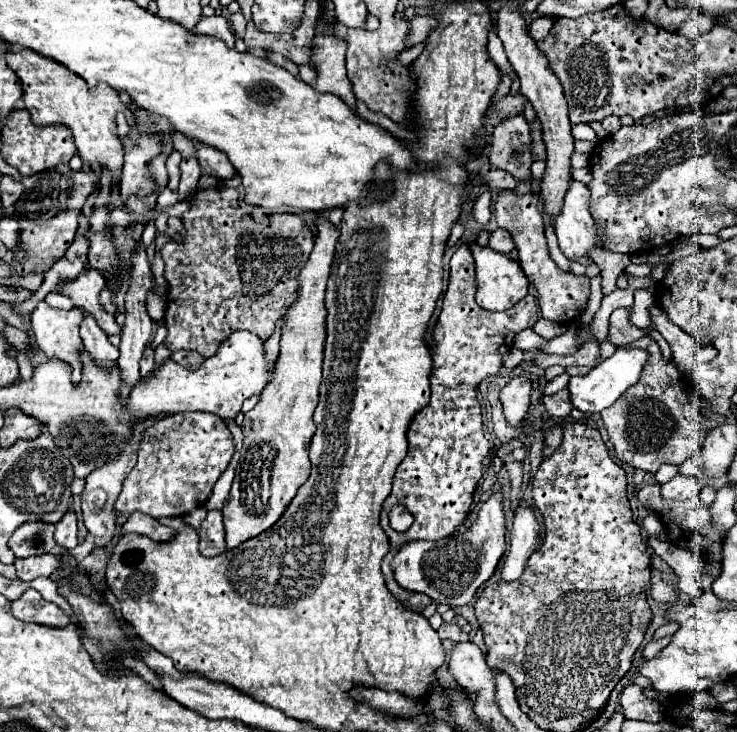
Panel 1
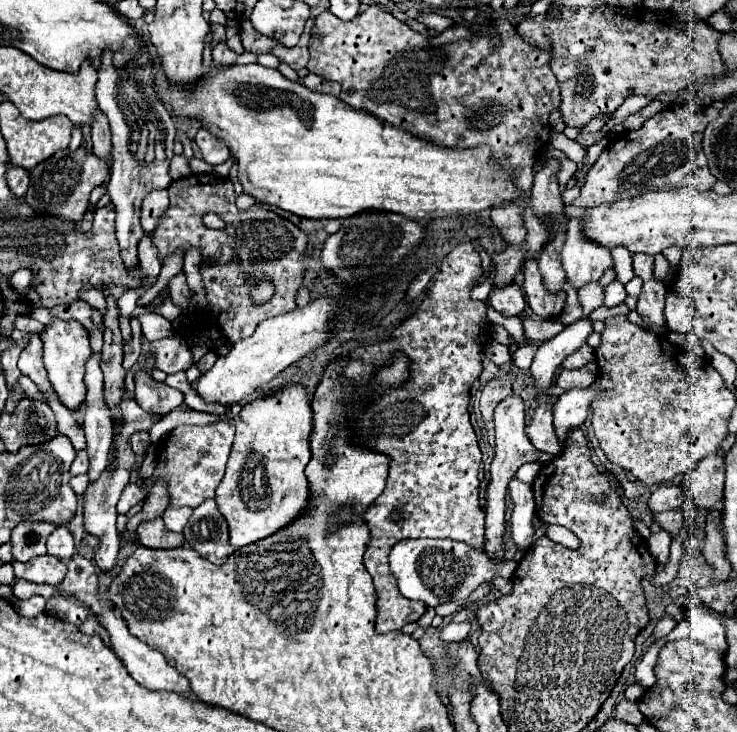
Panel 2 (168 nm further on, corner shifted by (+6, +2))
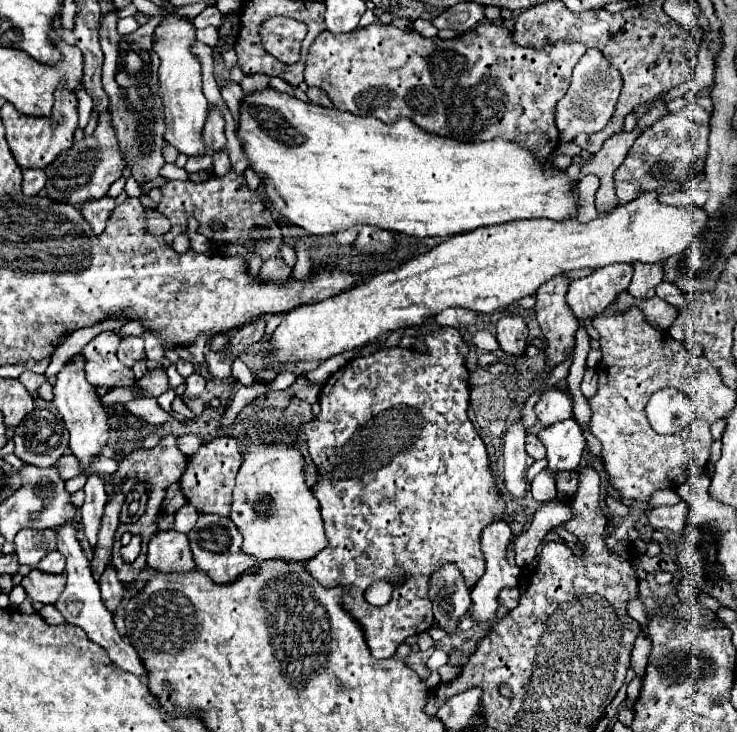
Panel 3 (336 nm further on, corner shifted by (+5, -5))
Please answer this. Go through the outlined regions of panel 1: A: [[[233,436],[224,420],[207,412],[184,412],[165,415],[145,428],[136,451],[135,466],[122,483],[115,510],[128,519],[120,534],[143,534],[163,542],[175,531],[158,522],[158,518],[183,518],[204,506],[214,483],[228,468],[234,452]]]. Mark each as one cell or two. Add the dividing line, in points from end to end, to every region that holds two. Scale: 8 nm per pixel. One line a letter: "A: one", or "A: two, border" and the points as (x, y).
A: two, border (126, 516), (137, 510), (147, 513), (156, 519)

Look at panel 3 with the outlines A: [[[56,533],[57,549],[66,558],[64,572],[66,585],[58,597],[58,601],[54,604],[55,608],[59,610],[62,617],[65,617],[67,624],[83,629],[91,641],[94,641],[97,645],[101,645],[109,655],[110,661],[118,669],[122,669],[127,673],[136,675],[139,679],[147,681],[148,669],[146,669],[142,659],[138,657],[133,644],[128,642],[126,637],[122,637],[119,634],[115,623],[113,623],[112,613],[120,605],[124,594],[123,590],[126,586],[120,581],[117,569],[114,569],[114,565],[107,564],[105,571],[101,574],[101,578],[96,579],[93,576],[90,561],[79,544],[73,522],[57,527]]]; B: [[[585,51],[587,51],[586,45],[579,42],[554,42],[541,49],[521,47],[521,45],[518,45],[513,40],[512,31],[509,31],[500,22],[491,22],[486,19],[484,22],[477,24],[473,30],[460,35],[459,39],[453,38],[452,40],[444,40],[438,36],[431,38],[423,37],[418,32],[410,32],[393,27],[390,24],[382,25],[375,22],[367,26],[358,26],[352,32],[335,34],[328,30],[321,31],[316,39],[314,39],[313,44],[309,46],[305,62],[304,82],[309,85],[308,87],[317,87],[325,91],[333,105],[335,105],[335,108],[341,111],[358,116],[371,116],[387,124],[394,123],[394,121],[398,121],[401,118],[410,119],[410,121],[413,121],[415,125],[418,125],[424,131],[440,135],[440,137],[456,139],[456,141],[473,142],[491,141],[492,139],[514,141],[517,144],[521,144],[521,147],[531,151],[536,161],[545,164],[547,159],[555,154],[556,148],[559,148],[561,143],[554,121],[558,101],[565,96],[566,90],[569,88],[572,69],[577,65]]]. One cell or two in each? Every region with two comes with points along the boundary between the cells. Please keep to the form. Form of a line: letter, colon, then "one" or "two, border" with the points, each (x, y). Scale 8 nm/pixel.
A: two, border (97, 579), (101, 600), (112, 612)
B: one

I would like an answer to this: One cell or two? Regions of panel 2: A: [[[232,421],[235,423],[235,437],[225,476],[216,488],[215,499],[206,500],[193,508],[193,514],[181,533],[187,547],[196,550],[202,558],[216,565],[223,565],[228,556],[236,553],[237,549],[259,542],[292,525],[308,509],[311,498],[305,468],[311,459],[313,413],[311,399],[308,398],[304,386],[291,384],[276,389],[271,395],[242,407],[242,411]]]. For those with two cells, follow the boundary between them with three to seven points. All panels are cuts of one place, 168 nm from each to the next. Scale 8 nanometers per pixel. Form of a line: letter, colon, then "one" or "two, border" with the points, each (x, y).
A: two, border (215, 499), (217, 509), (228, 527), (228, 539), (236, 549)

